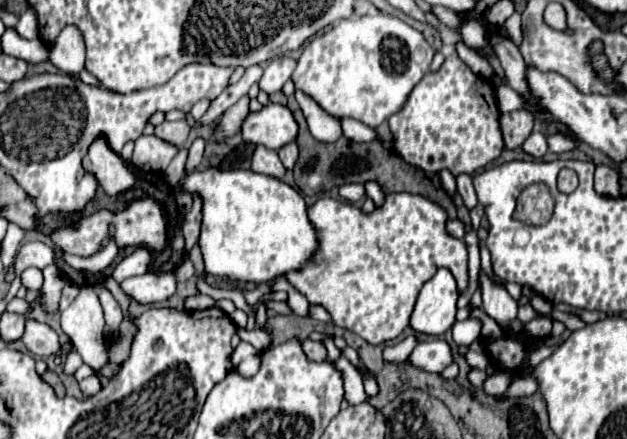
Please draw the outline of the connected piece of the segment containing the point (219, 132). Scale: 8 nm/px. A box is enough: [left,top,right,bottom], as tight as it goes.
[214,96,250,142]

